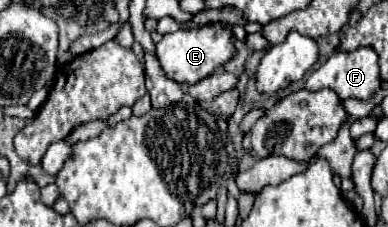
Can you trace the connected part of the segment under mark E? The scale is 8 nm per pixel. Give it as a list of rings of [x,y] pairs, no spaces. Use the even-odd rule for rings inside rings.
[[[206,24],[200,28],[188,28],[188,30],[164,34],[162,40],[156,44],[156,58],[158,58],[166,78],[170,78],[178,84],[194,84],[194,82],[210,76],[224,62],[228,62],[234,54],[236,54],[236,50],[232,46],[230,28],[220,26],[220,24]]]

